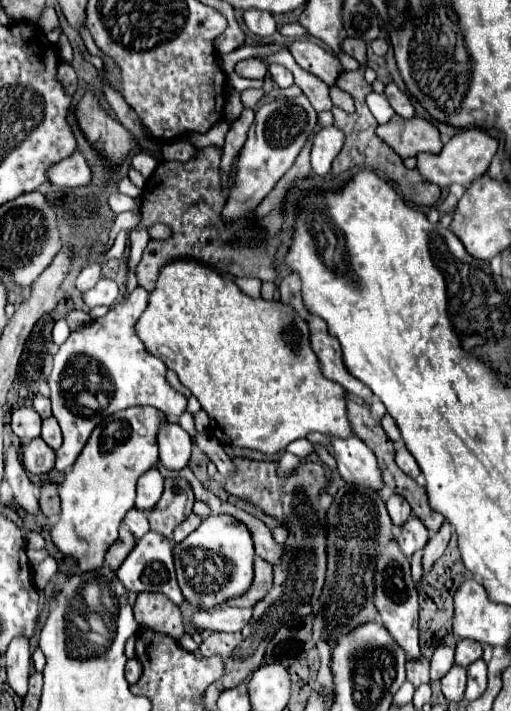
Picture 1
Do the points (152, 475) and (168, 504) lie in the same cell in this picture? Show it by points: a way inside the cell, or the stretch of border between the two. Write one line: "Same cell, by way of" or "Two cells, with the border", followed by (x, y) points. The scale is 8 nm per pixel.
Two cells, with the border (148, 513), (150, 513), (153, 510), (153, 507), (157, 506), (157, 503), (159, 502), (161, 495), (163, 494), (164, 479)

